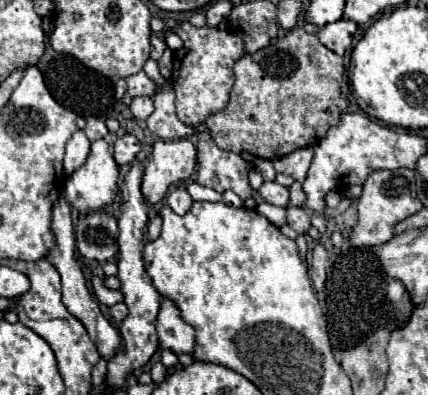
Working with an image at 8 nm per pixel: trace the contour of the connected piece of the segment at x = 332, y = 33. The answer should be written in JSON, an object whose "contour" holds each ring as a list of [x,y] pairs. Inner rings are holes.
{"contour":[[[341,18],[341,20],[337,20],[333,24],[325,24],[321,28],[319,30],[319,40],[323,42],[323,46],[327,46],[335,54],[343,56],[345,50],[351,46],[355,32],[357,32],[357,24],[347,20],[347,18]]]}

